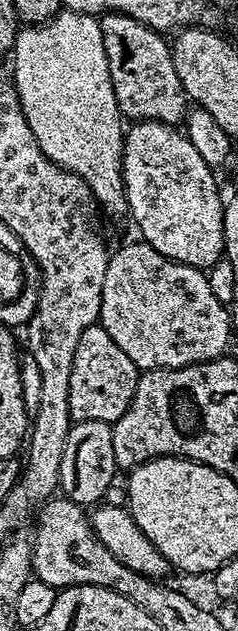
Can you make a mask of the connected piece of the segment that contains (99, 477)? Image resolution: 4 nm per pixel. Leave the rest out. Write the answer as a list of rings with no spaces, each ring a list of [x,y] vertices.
[[[99,420],[73,422],[67,432],[67,445],[63,448],[63,464],[59,464],[60,493],[76,506],[92,508],[112,488],[116,474],[119,474],[119,467],[115,460],[112,425]]]

